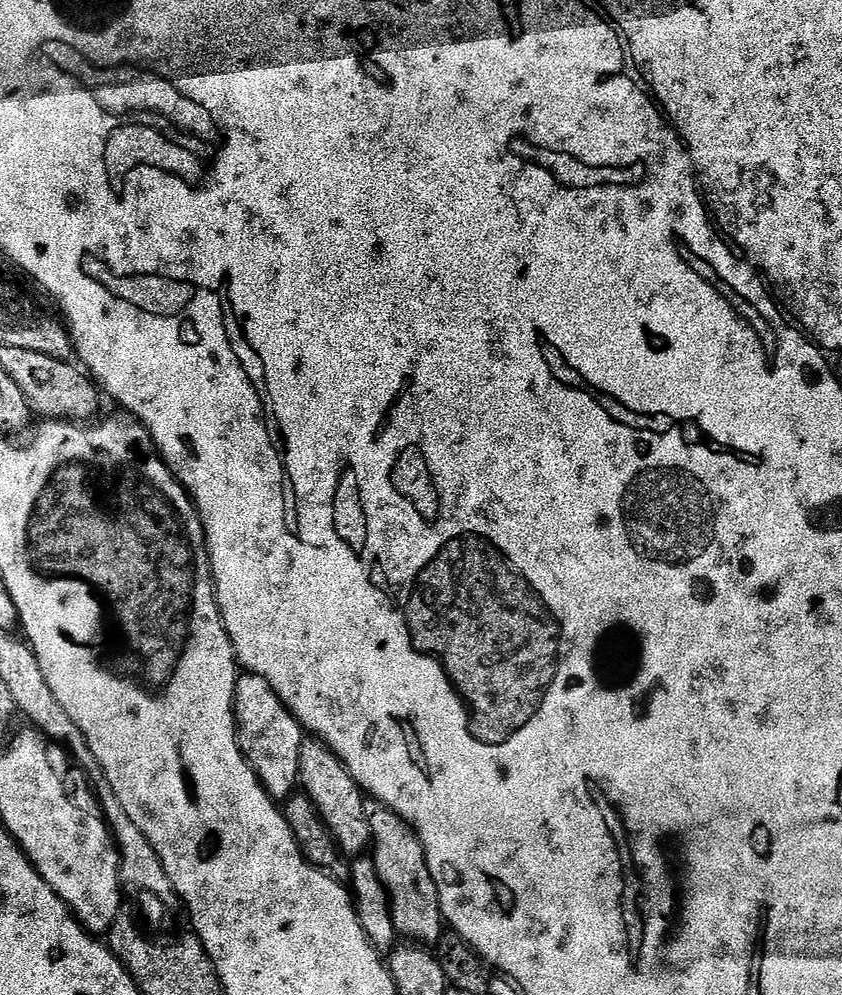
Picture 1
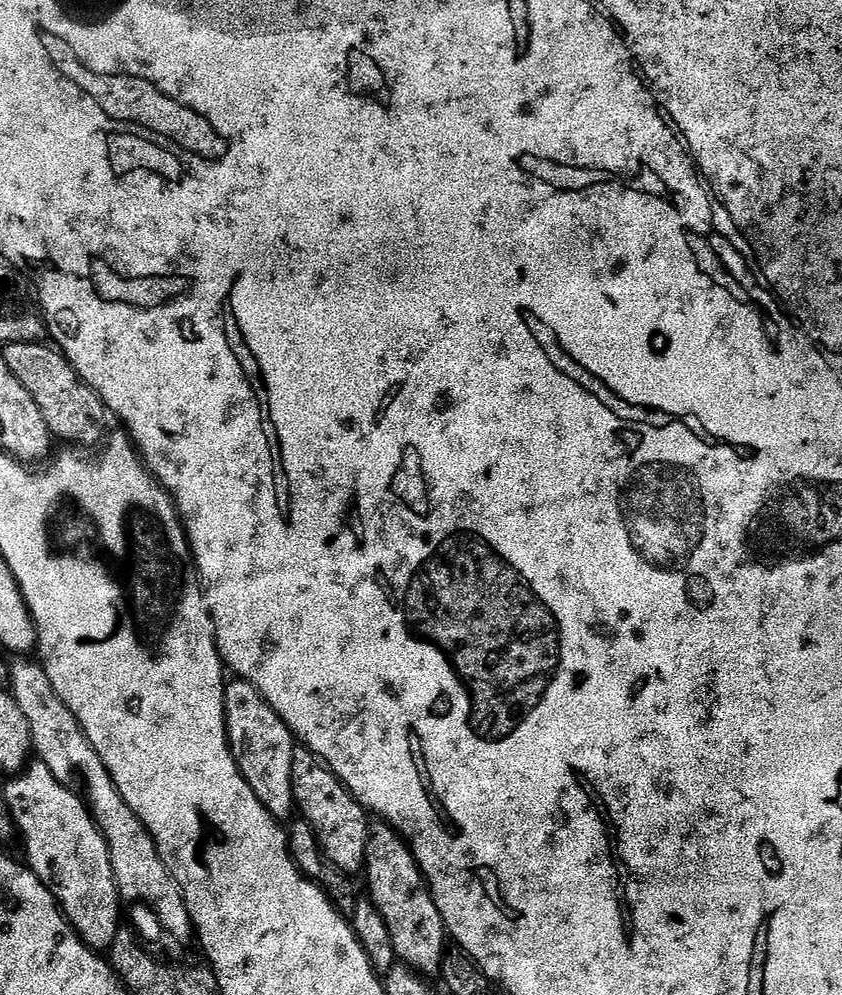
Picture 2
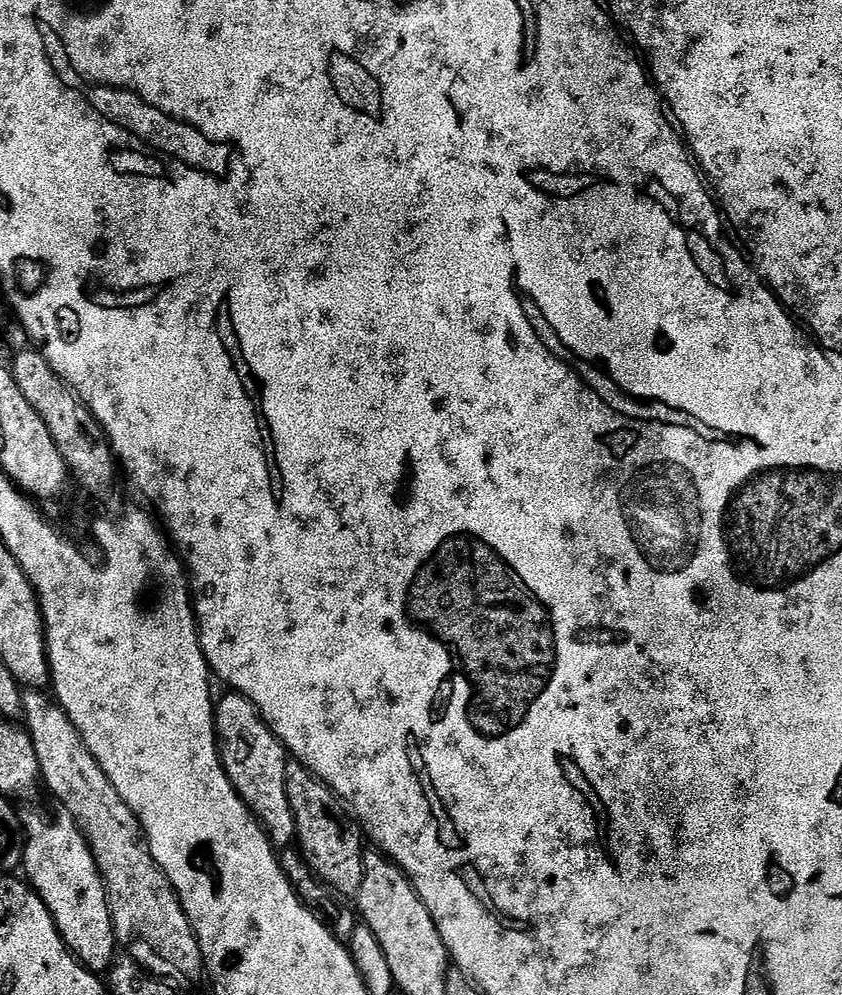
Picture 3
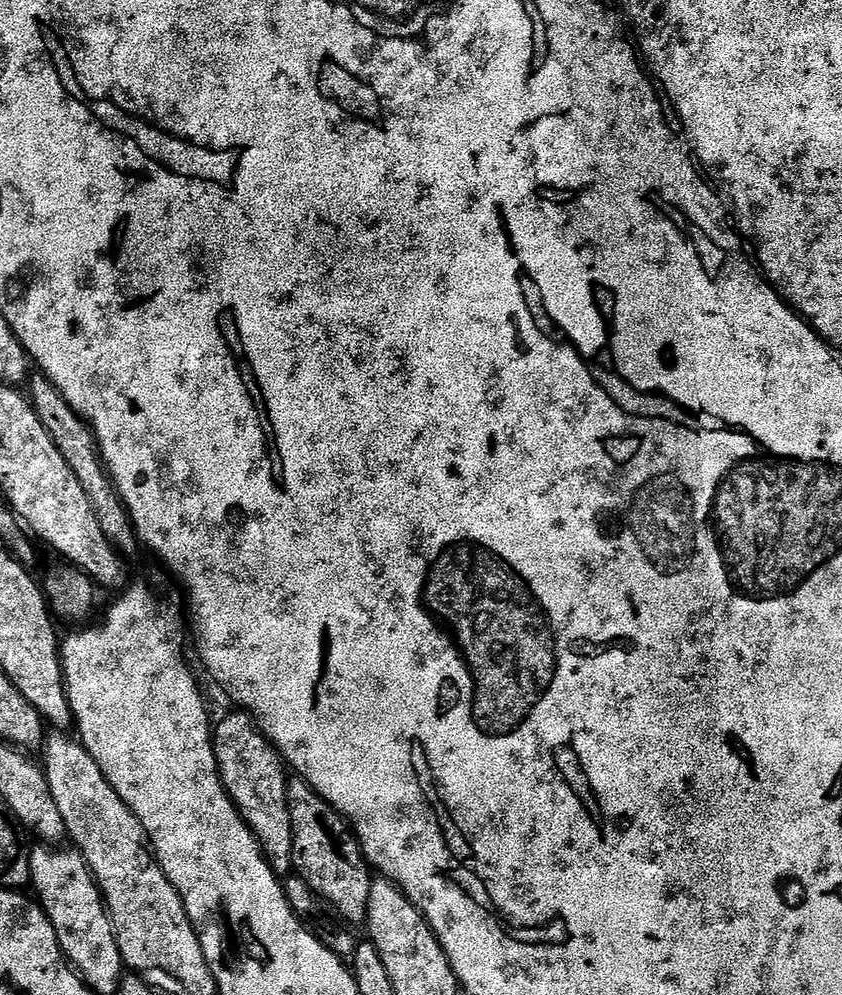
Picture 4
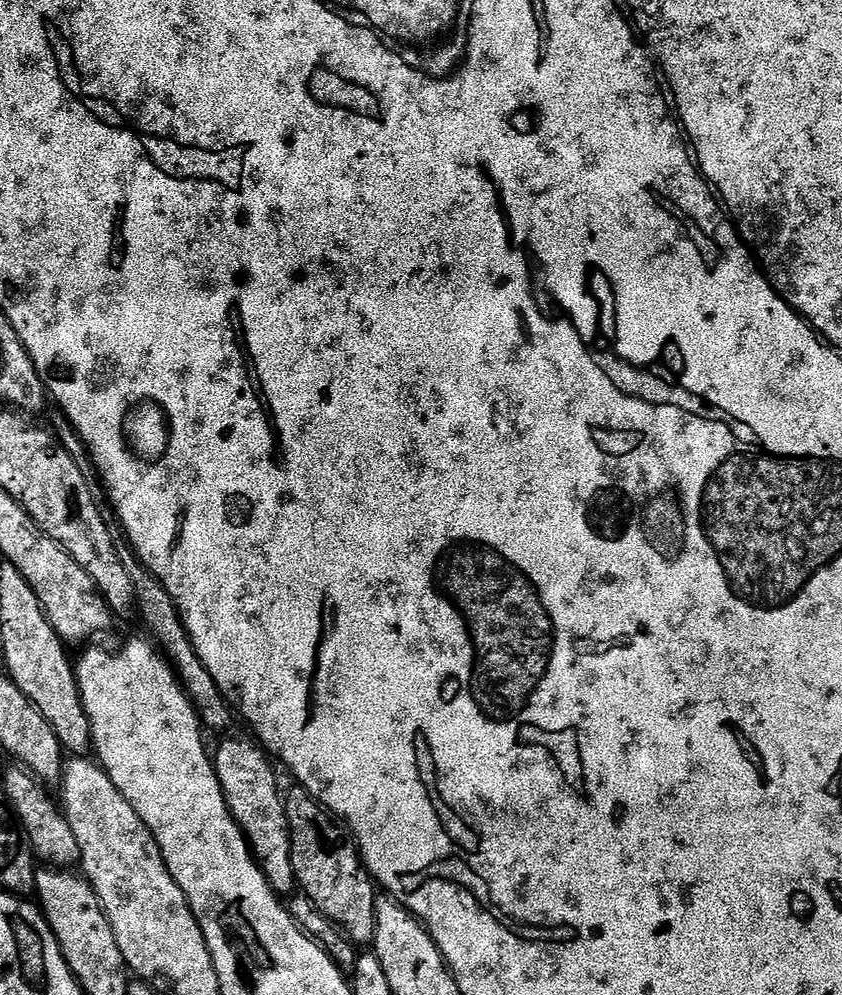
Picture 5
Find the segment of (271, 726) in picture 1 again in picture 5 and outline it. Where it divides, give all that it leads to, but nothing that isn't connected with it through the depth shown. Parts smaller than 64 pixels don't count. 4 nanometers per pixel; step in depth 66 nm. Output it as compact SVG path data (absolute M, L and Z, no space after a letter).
M232 736L229 740L222 741L217 746L216 752L214 748L214 763L216 777L226 798L226 806L244 831L256 864L277 896L287 898L298 888L290 846L292 831L286 822L284 796L282 788L280 792L279 786L276 785L276 776L272 773L273 761L269 753L265 752L255 739L247 740L244 736Z

